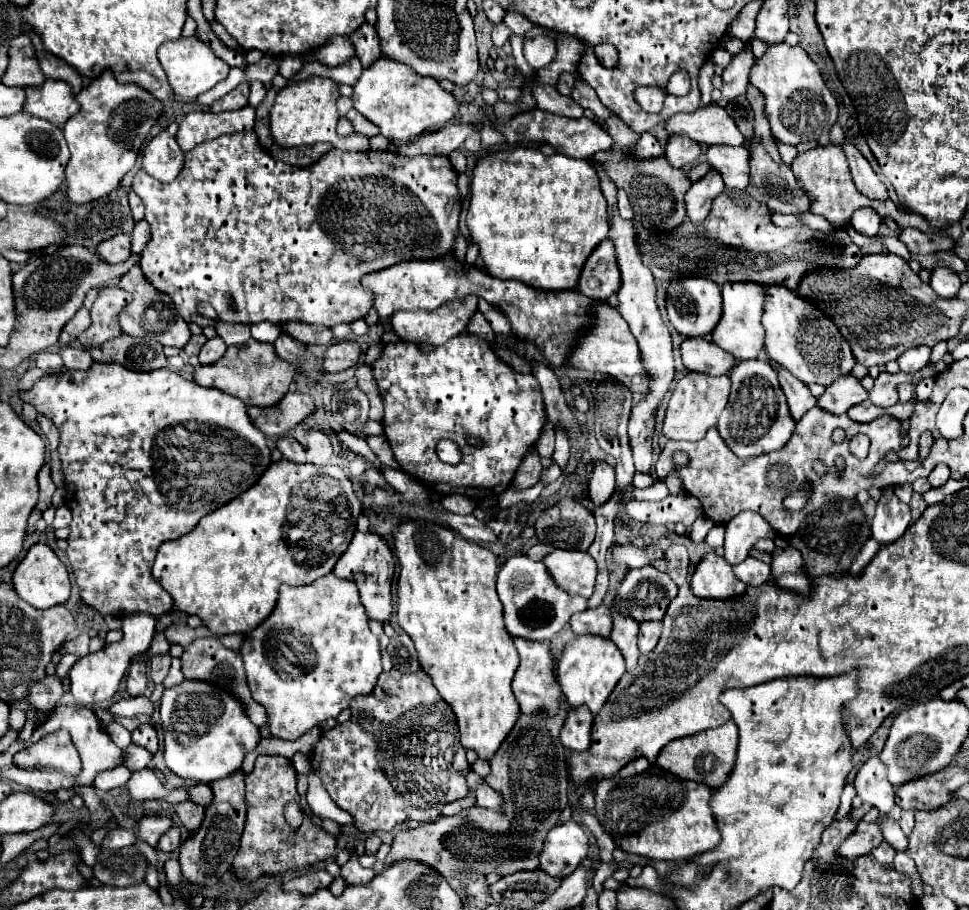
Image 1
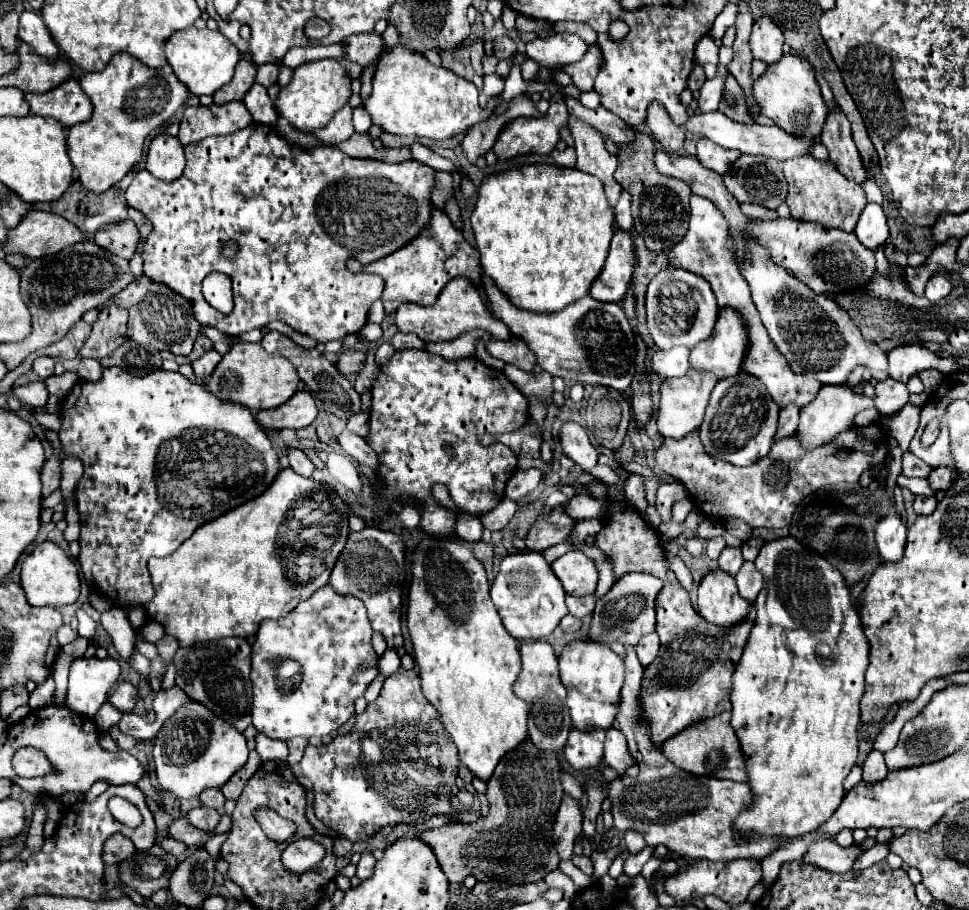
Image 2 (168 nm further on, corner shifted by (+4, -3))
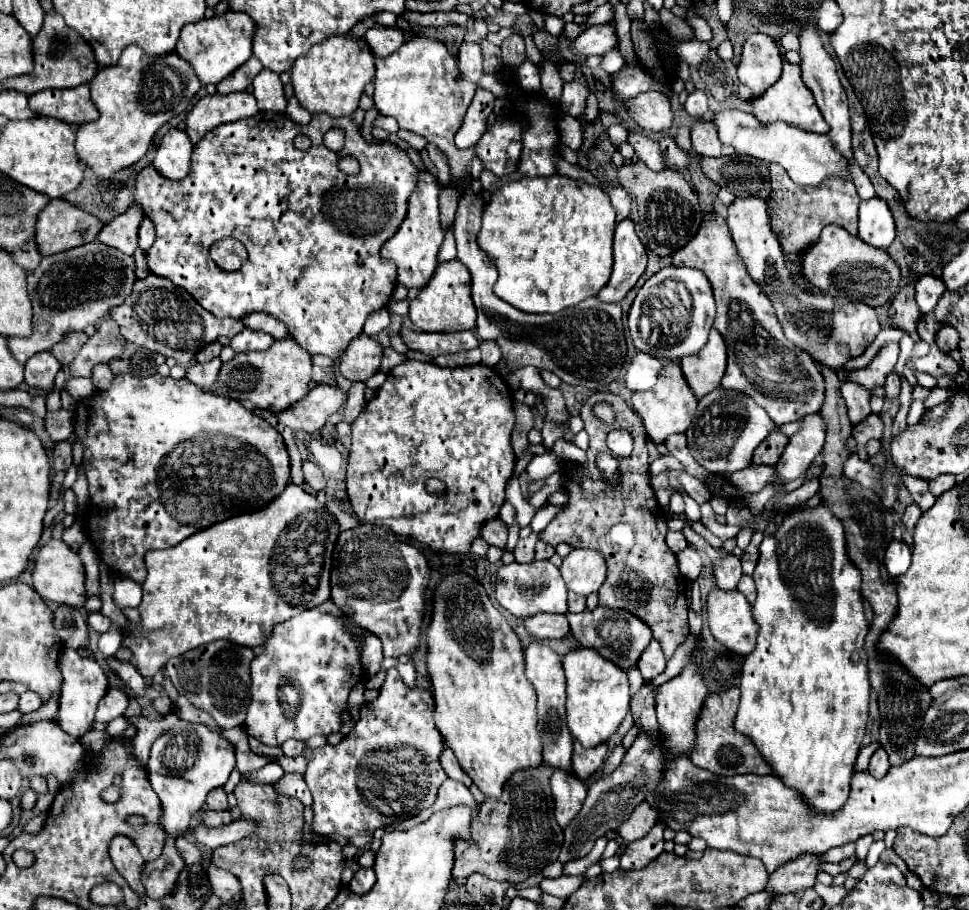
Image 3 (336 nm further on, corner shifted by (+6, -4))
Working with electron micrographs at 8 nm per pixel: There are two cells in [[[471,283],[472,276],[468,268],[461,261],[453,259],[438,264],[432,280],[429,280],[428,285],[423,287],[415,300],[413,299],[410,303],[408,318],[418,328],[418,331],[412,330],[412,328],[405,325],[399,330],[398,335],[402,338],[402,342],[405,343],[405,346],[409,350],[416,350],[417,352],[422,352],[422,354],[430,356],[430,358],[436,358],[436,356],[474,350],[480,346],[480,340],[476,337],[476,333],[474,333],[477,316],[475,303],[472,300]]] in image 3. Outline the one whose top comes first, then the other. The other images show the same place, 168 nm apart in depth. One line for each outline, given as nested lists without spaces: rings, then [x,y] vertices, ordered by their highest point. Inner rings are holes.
[[[457,259],[438,264],[436,273],[426,287],[410,303],[408,318],[422,333],[453,333],[475,331],[476,309],[472,300],[472,276]]]
[[[403,325],[398,335],[409,350],[422,352],[430,358],[474,350],[480,346],[480,340],[474,331],[422,333]]]

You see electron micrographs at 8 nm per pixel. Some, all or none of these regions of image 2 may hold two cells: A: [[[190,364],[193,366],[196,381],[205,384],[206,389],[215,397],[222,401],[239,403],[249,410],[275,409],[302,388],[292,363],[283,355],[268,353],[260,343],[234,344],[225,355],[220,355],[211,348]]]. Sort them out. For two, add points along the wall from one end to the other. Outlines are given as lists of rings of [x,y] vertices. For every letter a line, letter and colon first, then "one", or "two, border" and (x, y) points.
A: two, border (222, 355), (220, 361), (203, 383)

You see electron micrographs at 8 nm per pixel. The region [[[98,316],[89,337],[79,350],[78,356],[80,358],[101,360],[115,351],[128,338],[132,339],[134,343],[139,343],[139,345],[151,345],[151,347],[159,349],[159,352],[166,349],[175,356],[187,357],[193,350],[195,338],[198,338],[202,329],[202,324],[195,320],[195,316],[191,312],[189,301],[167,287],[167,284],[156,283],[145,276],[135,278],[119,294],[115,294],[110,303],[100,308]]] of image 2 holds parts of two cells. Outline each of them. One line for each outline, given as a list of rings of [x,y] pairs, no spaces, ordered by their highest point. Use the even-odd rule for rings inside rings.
[[[140,276],[131,281],[111,300],[116,306],[128,310],[126,333],[128,338],[139,345],[151,345],[160,351],[170,351],[175,356],[187,357],[194,347],[195,338],[200,335],[202,324],[195,320],[191,305],[183,296],[167,287],[167,284],[156,283],[148,277]]]
[[[111,301],[100,308],[98,316],[89,337],[79,350],[80,358],[101,360],[128,339],[128,310],[124,310],[123,306],[116,306]]]

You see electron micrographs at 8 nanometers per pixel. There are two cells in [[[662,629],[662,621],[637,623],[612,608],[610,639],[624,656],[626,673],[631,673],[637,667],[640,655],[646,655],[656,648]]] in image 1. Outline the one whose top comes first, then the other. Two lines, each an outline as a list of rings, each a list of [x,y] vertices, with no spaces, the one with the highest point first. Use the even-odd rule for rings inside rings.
[[[612,608],[612,631],[610,639],[624,656],[626,673],[631,673],[637,667],[640,651],[638,633],[640,623],[628,615],[622,615]]]
[[[662,621],[640,623],[638,633],[638,647],[640,655],[646,655],[656,648],[658,640],[660,640],[662,629]]]

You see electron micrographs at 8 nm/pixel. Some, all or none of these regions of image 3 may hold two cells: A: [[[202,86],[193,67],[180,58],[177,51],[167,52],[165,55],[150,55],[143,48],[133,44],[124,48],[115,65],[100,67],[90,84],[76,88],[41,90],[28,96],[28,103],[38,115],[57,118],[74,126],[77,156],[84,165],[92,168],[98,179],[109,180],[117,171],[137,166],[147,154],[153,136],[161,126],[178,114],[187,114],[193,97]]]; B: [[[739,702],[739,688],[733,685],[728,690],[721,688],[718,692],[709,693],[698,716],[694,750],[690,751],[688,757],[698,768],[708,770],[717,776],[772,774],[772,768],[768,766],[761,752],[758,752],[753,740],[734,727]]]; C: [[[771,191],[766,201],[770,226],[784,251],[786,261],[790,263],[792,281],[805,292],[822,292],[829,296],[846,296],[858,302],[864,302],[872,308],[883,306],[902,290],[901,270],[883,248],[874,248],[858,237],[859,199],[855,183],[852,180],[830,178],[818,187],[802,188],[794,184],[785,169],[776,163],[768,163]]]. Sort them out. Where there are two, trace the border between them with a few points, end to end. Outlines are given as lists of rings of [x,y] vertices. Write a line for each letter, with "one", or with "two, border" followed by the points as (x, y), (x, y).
A: two, border (88, 84), (90, 98), (98, 109), (99, 115), (96, 119), (80, 123), (75, 128)
B: one
C: two, border (857, 235), (853, 235), (844, 227), (830, 223), (801, 256), (801, 274), (820, 291)

